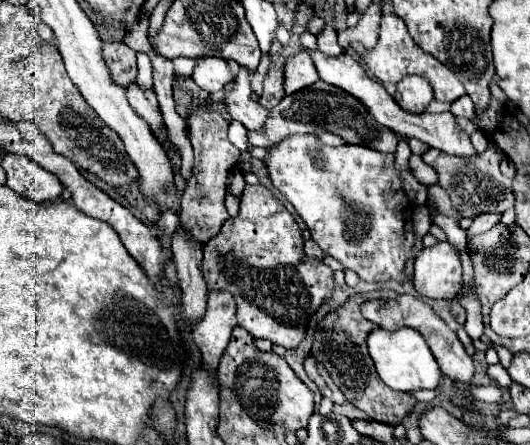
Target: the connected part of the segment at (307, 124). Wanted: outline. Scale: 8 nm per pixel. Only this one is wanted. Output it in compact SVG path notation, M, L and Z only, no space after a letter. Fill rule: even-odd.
M321 80L313 82L311 86L285 96L271 112L269 118L265 120L263 128L259 130L249 130L249 144L251 146L261 146L267 148L273 142L279 142L281 138L289 136L289 134L321 134L321 132L331 132L341 136L347 144L363 144L369 146L373 150L385 152L385 154L393 154L397 148L399 138L391 132L391 130L381 130L381 126L377 126L377 122L373 122L373 118L369 118L369 114L365 114L365 106L361 106L361 102L357 102L357 98L353 98L351 94L345 94L341 88L337 86L329 86Z

